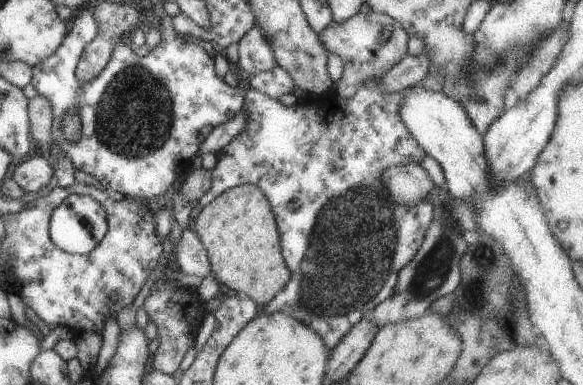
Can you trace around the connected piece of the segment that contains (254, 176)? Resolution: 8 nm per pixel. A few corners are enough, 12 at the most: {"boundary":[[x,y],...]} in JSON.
{"boundary":[[245,88],[205,207],[253,184],[289,277],[261,309],[330,350],[432,221],[380,181],[424,151],[402,90]]}

